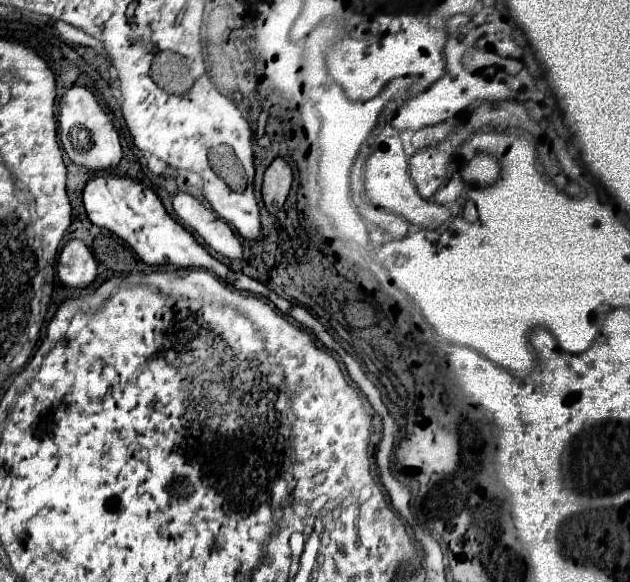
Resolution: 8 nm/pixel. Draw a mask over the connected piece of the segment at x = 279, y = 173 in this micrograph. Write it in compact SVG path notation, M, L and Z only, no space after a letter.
M275 159L265 171L263 187L261 187L261 197L263 197L265 209L271 215L275 215L283 207L283 203L289 195L291 183L293 183L291 167L287 165L285 159Z

